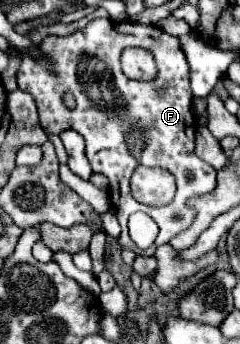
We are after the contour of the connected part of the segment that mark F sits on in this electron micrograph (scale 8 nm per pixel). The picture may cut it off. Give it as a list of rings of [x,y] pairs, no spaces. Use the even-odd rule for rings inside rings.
[[[106,18],[92,20],[88,30],[74,36],[44,38],[40,48],[52,58],[50,68],[34,62],[28,54],[22,54],[22,66],[18,70],[18,88],[34,96],[38,106],[40,126],[46,134],[60,134],[74,128],[86,140],[86,156],[94,172],[106,174],[110,180],[110,196],[116,218],[122,226],[118,244],[122,250],[132,250],[136,256],[154,256],[156,248],[170,242],[176,234],[184,232],[192,220],[194,210],[188,208],[188,200],[208,194],[216,188],[216,170],[194,154],[194,118],[192,118],[192,90],[188,80],[188,62],[182,52],[180,40],[166,34],[158,26],[134,24],[134,22],[110,22]],[[126,46],[144,46],[150,50],[158,64],[158,78],[154,82],[138,82],[124,76],[120,68],[120,52]],[[70,92],[76,100],[76,108],[64,106],[62,96]],[[140,130],[146,138],[146,148],[140,158],[134,158],[126,146],[126,134]],[[138,166],[162,166],[176,176],[176,198],[164,208],[152,208],[138,204],[130,196],[130,176]],[[134,212],[146,212],[160,228],[158,240],[152,248],[140,250],[128,236],[128,216]]]

